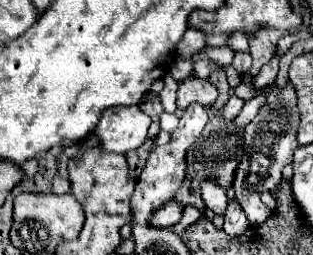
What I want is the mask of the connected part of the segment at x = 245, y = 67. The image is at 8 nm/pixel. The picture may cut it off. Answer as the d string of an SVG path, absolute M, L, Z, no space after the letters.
M236 53L232 67L234 67L240 75L248 73L250 67L252 67L252 57L250 57L250 53Z

